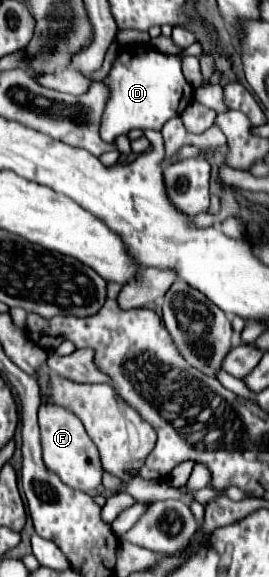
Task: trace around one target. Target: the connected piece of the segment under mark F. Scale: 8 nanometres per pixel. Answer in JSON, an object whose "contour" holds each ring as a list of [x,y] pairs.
{"contour":[[[44,403],[38,413],[38,425],[42,435],[42,455],[48,469],[52,469],[70,489],[82,493],[94,493],[102,483],[102,465],[94,441],[88,437],[82,421],[68,409],[60,405]]]}

